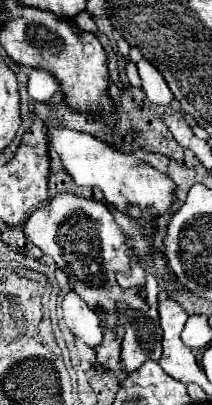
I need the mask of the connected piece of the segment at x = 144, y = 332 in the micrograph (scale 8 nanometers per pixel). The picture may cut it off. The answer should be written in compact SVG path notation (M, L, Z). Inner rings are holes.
M71 191L57 193L47 205L35 209L29 219L23 223L25 237L37 245L47 257L51 257L59 269L69 277L75 293L93 309L99 305L107 313L119 313L119 325L125 327L121 363L127 373L139 369L145 361L161 359L161 325L157 313L157 295L159 287L155 277L145 273L147 299L139 297L137 289L123 291L117 285L117 273L129 273L129 261L135 255L127 245L123 231L115 223L109 207L101 201L79 197Z

